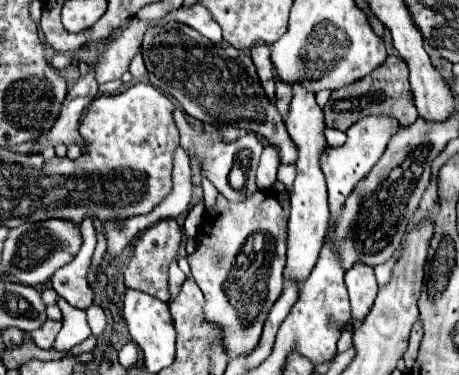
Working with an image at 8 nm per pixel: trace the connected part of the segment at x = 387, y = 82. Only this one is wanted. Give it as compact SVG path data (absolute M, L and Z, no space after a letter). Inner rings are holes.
M388 56L382 66L378 66L374 72L364 76L362 80L356 80L344 88L338 88L332 92L328 104L324 106L324 122L328 128L346 130L352 122L356 122L360 116L368 114L394 114L402 126L412 124L418 118L416 106L408 100L410 84L408 84L408 66L400 56ZM356 108L362 108L356 112Z

